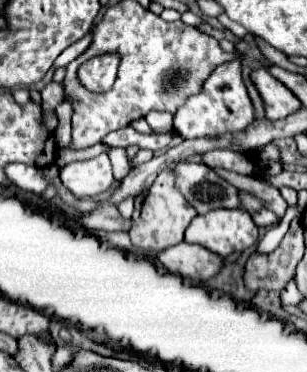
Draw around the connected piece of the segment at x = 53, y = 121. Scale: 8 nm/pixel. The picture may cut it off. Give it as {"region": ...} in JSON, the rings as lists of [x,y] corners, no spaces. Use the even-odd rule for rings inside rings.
{"region":[[[50,82],[41,91],[41,103],[44,113],[44,125],[48,130],[53,131],[58,125],[58,119],[55,114],[55,108],[64,100],[63,82]]]}

